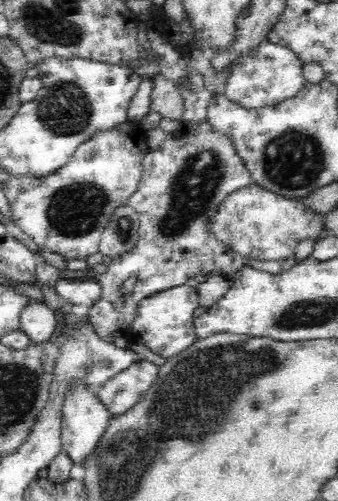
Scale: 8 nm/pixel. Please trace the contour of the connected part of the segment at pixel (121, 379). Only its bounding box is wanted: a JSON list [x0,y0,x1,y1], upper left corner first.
[98,360,160,415]

